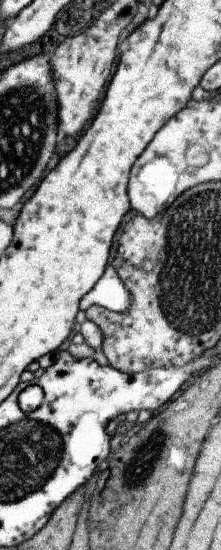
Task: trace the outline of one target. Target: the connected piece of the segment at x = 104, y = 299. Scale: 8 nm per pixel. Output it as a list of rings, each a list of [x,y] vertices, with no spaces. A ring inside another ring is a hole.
[[[111,265],[104,268],[102,277],[91,288],[91,292],[83,295],[79,302],[80,309],[99,306],[116,313],[126,311],[129,305],[130,294]]]

